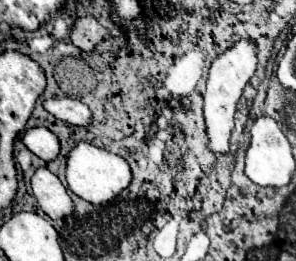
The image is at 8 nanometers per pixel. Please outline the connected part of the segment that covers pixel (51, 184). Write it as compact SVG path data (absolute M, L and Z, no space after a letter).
M46 166L34 172L34 196L38 206L52 218L60 220L74 212L74 204L66 190L60 190L60 180L56 174L46 170Z

